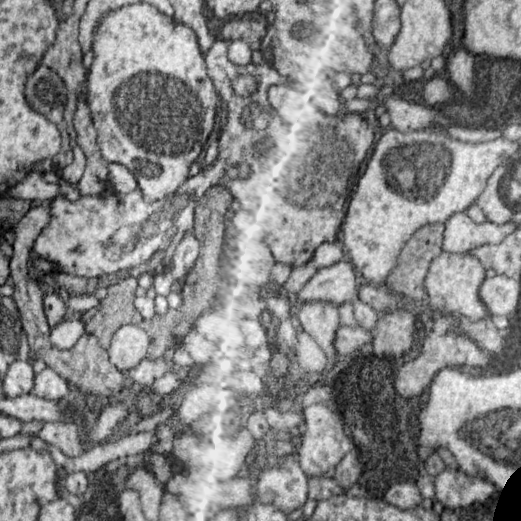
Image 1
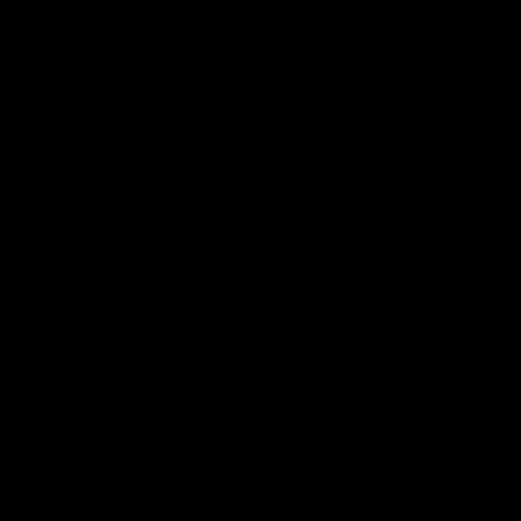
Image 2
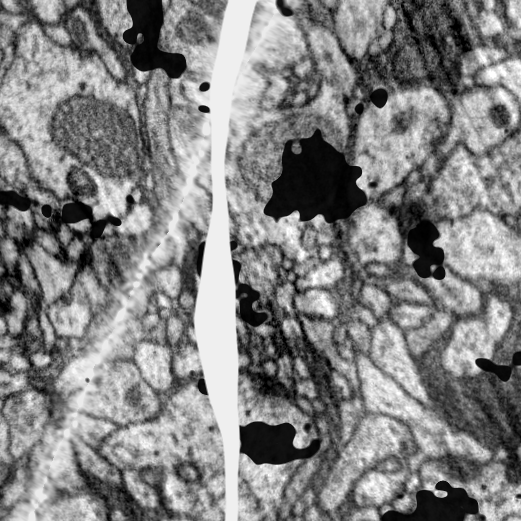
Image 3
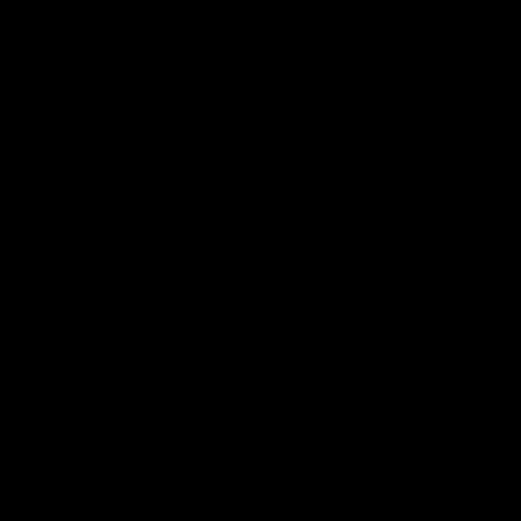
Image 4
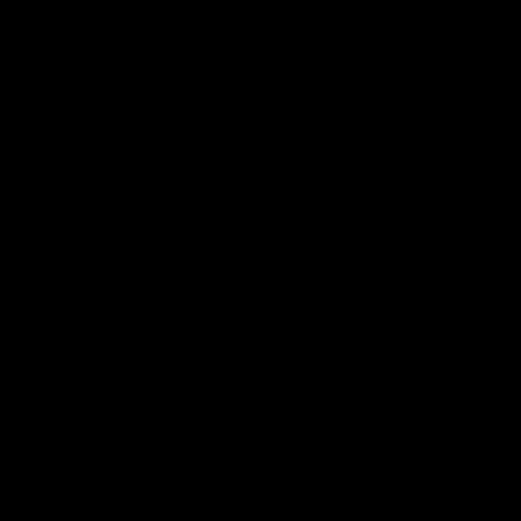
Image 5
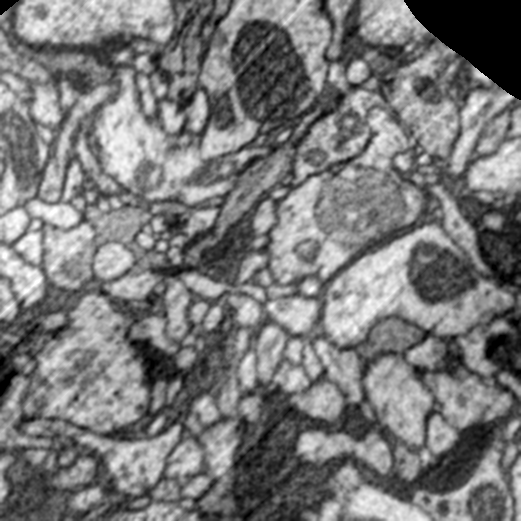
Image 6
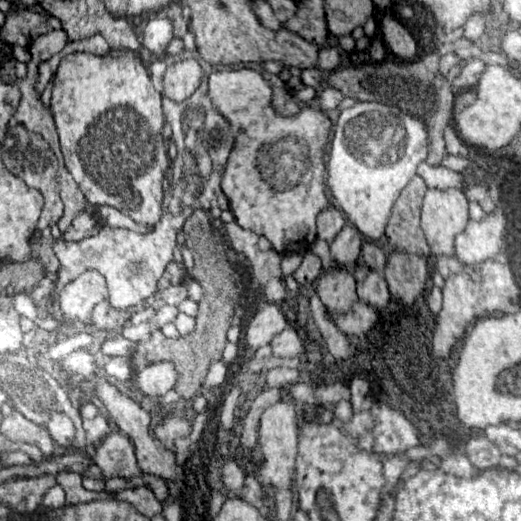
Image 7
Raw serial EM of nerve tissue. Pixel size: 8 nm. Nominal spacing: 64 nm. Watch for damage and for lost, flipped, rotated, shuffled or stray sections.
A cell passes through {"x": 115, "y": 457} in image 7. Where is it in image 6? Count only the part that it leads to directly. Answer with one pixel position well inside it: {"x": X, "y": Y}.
{"x": 6, "y": 309}

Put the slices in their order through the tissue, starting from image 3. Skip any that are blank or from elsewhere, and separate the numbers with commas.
3, 6, 1, 7

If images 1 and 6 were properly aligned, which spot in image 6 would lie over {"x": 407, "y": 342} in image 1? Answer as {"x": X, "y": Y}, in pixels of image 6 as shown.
{"x": 332, "y": 407}

